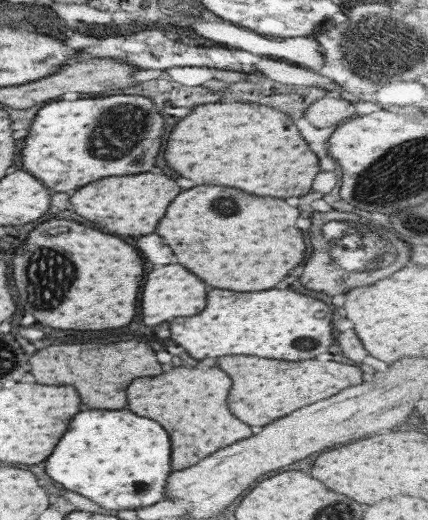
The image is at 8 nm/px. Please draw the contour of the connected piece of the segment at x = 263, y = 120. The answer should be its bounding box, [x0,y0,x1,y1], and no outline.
[163,103,317,197]

